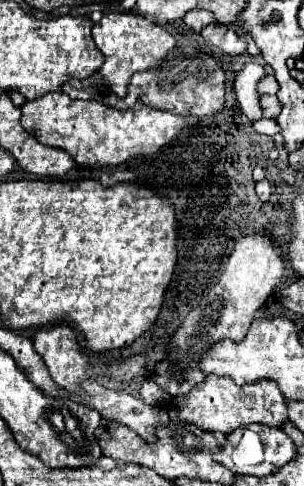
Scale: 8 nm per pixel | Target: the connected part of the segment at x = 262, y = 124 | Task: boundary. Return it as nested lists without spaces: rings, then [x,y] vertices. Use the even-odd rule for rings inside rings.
[[[259,119],[251,127],[253,127],[253,131],[263,133],[263,135],[277,135],[281,131],[281,127],[277,127],[277,121],[273,121],[273,119]]]

